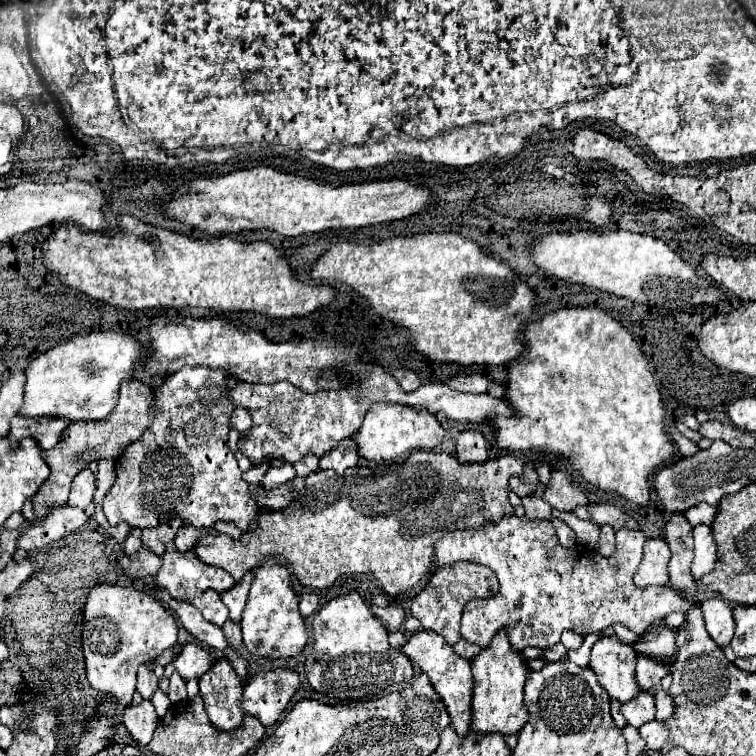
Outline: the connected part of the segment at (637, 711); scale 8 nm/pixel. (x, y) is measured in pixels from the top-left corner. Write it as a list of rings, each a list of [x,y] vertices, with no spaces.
[[[643,691],[639,697],[635,697],[635,699],[631,699],[629,703],[623,703],[623,705],[621,705],[621,713],[623,713],[623,717],[627,719],[627,723],[633,725],[633,727],[637,727],[637,729],[639,729],[643,723],[655,719],[655,711],[657,711],[657,707],[655,707],[655,697],[653,697],[653,693],[649,693],[649,691]]]

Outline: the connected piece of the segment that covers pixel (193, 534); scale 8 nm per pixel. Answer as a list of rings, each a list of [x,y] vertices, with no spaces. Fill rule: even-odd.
[[[183,525],[183,527],[181,527],[181,531],[179,531],[179,533],[177,533],[177,537],[175,537],[175,547],[177,547],[179,551],[193,549],[193,547],[195,547],[195,543],[199,541],[199,537],[201,537],[201,535],[205,535],[205,533],[215,533],[215,531],[197,529],[197,527],[193,527],[193,525]]]

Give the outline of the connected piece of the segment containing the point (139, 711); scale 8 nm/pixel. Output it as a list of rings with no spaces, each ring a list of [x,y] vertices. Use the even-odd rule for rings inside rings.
[[[145,699],[141,705],[129,705],[123,713],[123,723],[139,745],[147,745],[157,729],[157,713],[153,703]]]

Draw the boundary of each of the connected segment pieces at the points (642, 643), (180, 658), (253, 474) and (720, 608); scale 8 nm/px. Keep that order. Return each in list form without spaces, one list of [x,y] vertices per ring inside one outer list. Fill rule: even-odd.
[[[651,625],[633,647],[635,647],[637,653],[659,657],[659,659],[665,659],[665,661],[673,663],[675,651],[677,651],[675,635],[677,635],[677,629]]]
[[[187,643],[181,655],[177,655],[177,659],[173,661],[173,665],[185,681],[191,681],[191,679],[199,679],[201,675],[205,675],[215,665],[215,661],[217,659],[211,653],[211,649],[205,649],[195,643]]]
[[[253,465],[247,473],[243,473],[243,479],[245,479],[247,483],[259,483],[259,481],[263,479],[265,471],[267,471],[267,467],[263,467],[263,465]]]
[[[711,597],[701,603],[703,615],[705,615],[705,627],[713,641],[725,649],[735,633],[735,621],[733,621],[733,609],[727,601],[719,597]]]

